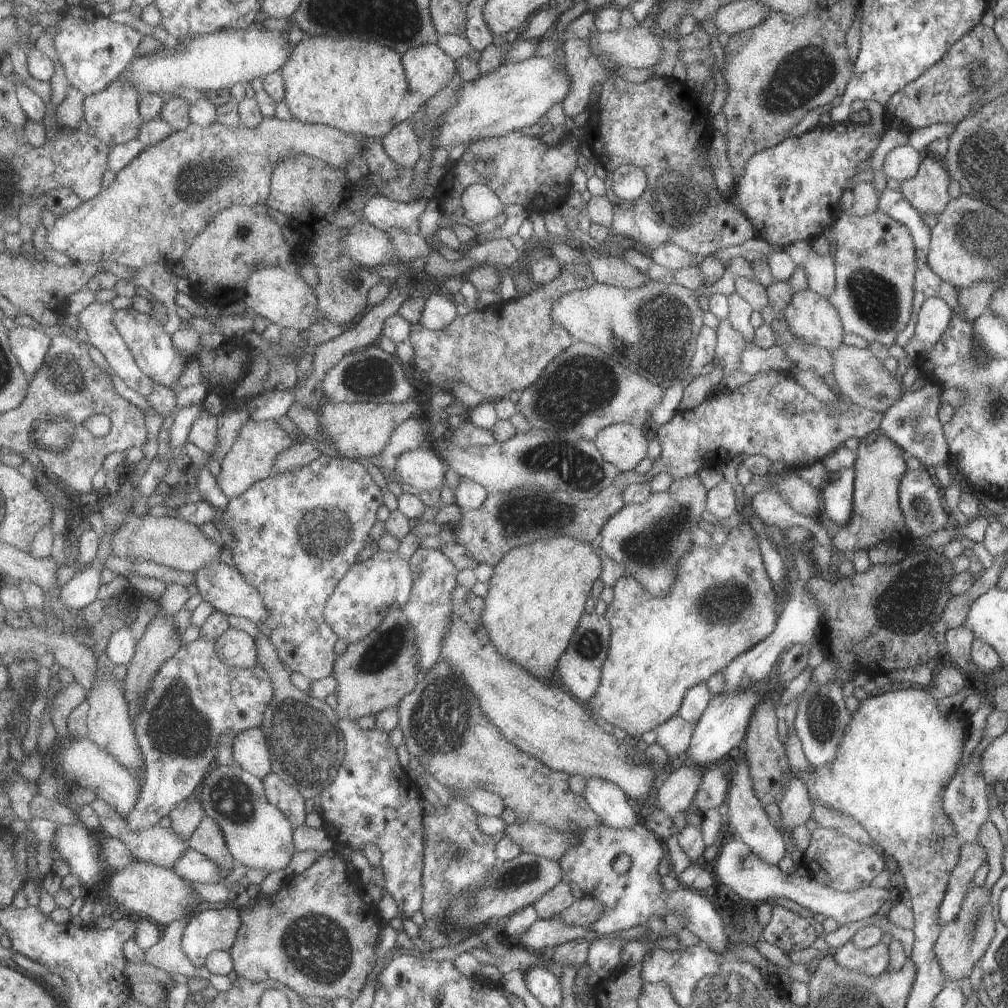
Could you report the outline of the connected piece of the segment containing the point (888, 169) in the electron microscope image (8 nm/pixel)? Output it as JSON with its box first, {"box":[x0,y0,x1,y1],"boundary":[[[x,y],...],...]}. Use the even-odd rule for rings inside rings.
{"box":[882,144,921,182],"boundary":[[[909,144],[897,146],[886,153],[882,162],[882,171],[886,178],[897,182],[909,180],[917,174],[921,156]]]}

